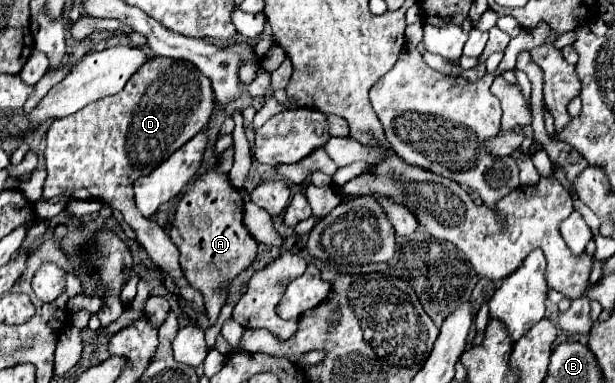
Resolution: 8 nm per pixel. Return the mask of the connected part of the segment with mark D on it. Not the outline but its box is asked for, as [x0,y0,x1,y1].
[40,57,214,312]

